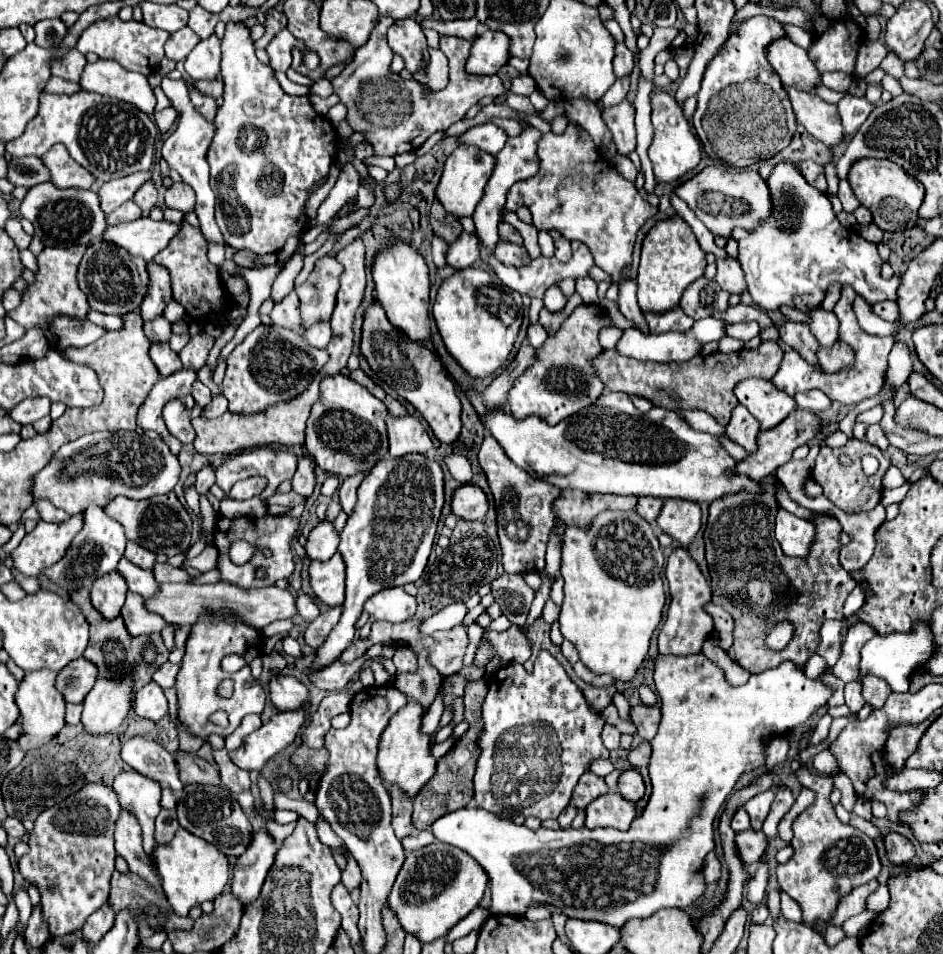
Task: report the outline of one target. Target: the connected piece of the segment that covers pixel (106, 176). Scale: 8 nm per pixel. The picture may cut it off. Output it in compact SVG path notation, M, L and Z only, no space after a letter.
M42 92L40 96L40 110L38 114L28 122L22 136L10 140L6 144L6 152L10 156L44 156L54 144L64 144L70 152L70 156L84 166L98 182L108 182L112 178L122 178L132 172L150 170L154 164L154 140L156 140L158 128L152 122L148 114L138 110L132 104L126 104L122 100L114 100L100 94L90 92L76 92L72 96L66 94L48 94Z

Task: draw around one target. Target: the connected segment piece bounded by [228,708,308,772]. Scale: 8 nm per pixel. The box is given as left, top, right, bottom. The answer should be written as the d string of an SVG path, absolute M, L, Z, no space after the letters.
M308 708L302 712L278 712L270 718L268 724L260 726L242 740L242 746L234 752L228 752L230 760L242 770L260 772L268 758L282 752L290 746L304 724Z

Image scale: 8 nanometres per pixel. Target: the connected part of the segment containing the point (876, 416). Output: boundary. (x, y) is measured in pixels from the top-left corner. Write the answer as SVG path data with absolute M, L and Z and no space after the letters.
M876 406L858 416L858 422L864 422L864 424L878 424L880 420L882 420L882 406Z

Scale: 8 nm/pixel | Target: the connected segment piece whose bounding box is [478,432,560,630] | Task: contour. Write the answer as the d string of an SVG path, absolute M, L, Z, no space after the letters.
M486 432L484 442L478 452L478 462L482 470L486 472L486 478L490 482L494 500L496 500L496 512L498 512L498 538L502 546L502 566L508 574L524 574L524 572L538 572L542 578L542 586L534 598L534 604L528 614L528 622L524 630L528 630L528 624L532 624L536 618L540 618L542 608L546 600L550 598L550 590L554 584L554 578L548 578L544 574L546 568L546 542L548 532L554 526L554 510L552 504L560 496L560 488L554 488L552 484L538 480L538 476L530 476L522 468L518 468L504 452L502 446Z

